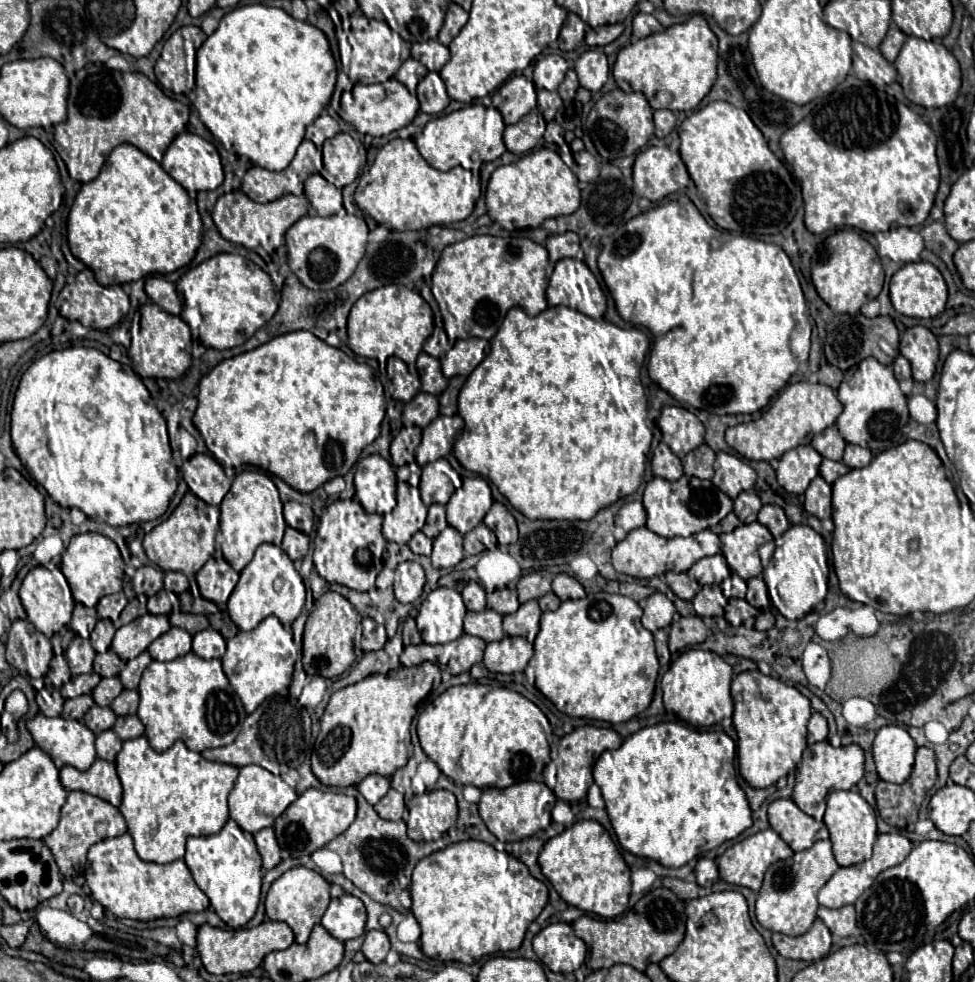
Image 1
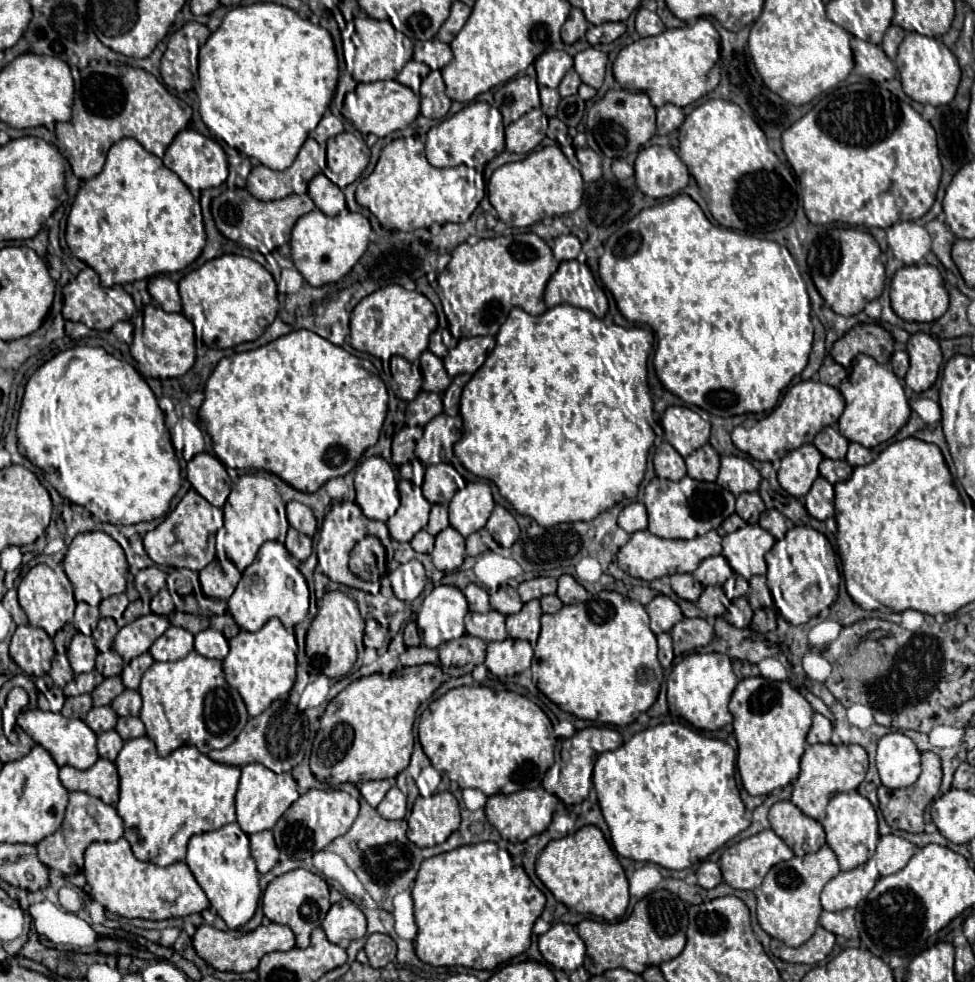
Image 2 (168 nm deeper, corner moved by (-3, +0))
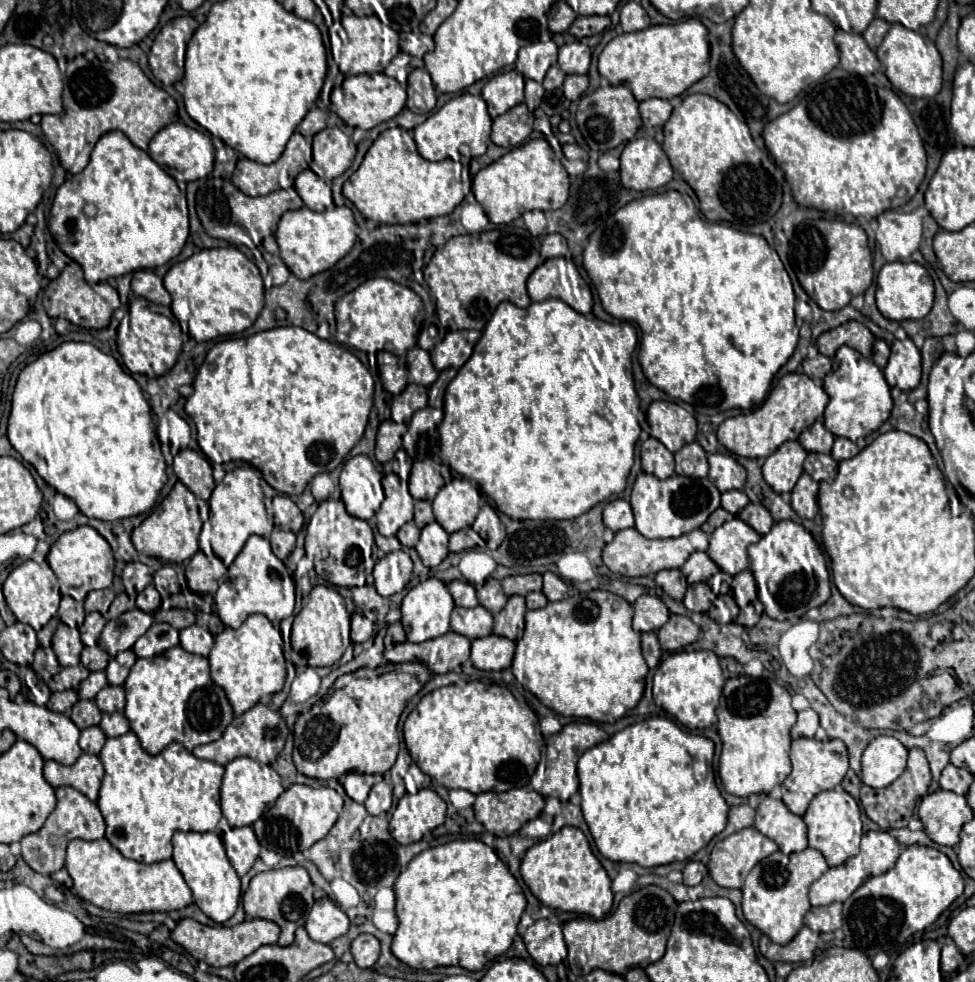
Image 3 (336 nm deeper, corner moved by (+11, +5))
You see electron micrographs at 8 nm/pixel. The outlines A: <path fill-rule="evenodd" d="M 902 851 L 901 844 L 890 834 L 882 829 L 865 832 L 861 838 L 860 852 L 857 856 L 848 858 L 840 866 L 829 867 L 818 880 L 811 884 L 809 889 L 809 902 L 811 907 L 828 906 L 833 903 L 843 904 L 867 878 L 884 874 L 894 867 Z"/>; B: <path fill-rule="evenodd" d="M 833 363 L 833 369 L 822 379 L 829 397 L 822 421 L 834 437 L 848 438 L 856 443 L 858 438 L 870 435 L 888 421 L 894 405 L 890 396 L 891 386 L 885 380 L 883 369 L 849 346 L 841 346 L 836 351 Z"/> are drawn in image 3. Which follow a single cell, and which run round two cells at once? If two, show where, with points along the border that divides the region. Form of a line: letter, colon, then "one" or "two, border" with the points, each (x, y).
A: one
B: one

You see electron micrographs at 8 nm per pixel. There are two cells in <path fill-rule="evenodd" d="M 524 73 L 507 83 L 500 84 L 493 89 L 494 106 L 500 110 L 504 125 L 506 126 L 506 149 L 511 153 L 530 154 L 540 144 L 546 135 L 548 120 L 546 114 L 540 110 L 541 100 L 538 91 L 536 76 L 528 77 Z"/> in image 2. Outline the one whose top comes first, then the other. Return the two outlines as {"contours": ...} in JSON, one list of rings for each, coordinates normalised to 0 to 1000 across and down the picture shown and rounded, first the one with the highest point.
{"contours":[[[[537,74],[506,91],[507,108],[513,112],[518,128],[544,112],[555,109],[550,77]]],[[[549,110],[519,128],[521,155],[539,158],[547,155],[556,142],[561,140],[562,122],[554,110]]]]}

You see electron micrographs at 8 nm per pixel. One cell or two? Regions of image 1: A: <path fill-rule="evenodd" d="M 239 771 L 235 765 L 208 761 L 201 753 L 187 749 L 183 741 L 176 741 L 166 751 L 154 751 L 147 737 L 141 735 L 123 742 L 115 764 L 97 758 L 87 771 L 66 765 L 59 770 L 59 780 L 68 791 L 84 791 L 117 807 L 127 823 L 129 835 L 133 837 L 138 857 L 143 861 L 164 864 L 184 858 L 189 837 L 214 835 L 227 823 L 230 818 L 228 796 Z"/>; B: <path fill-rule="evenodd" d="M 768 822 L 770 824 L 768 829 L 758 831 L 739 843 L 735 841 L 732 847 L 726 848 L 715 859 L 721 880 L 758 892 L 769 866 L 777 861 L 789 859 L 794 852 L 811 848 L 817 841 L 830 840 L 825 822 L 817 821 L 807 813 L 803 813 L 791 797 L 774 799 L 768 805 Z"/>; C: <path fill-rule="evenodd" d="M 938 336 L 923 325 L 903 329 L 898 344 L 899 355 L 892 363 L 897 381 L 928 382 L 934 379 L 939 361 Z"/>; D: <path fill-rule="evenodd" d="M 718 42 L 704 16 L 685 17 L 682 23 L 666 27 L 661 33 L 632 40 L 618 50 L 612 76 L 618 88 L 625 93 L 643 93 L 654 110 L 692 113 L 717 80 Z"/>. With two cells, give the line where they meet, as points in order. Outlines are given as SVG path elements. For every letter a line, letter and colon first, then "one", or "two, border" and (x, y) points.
A: two, border (114, 764), (121, 783), (122, 796), (119, 807)
B: two, border (769, 826), (781, 838), (794, 851)
C: two, border (899, 354), (910, 365), (912, 379)
D: one

